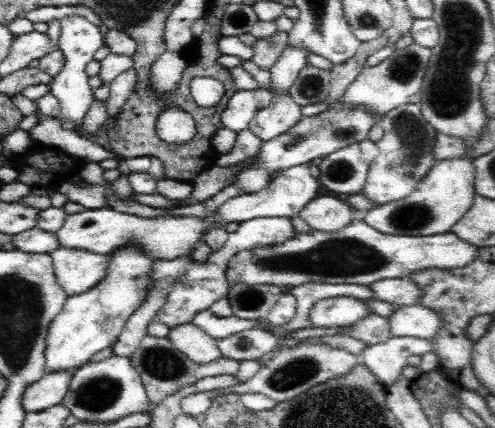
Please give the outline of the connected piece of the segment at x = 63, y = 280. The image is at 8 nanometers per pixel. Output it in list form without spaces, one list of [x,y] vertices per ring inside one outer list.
[[[58,248],[50,252],[55,278],[68,296],[94,288],[104,280],[108,257],[79,248]]]

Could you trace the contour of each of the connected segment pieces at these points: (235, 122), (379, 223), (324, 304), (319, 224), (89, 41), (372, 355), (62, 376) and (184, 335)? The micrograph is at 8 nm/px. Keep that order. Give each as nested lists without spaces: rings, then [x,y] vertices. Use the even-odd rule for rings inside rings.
[[[238,89],[227,101],[228,104],[220,113],[223,128],[236,133],[248,129],[250,121],[259,111],[254,91]]]
[[[466,156],[436,163],[410,195],[395,202],[377,205],[366,195],[358,193],[348,194],[348,204],[358,210],[368,210],[364,223],[378,232],[400,236],[432,236],[450,232],[474,203],[477,176],[474,160]]]
[[[339,296],[318,300],[310,308],[310,326],[332,328],[352,326],[358,320],[373,314],[366,301],[350,296]]]
[[[333,195],[314,197],[299,213],[299,217],[313,230],[338,232],[354,221],[354,210]]]
[[[80,15],[62,17],[60,20],[60,36],[58,48],[64,55],[64,66],[56,78],[51,78],[50,92],[58,99],[60,112],[59,122],[64,130],[72,131],[76,126],[83,124],[86,110],[94,102],[94,91],[88,83],[85,66],[92,60],[93,54],[104,46],[104,36],[99,26],[90,23]]]
[[[392,336],[386,342],[367,345],[359,359],[377,376],[387,388],[391,389],[400,378],[403,366],[407,365],[408,356],[434,353],[432,339],[412,336]]]
[[[74,370],[49,372],[34,384],[30,384],[22,394],[22,407],[28,412],[42,412],[49,406],[60,404],[70,388]]]
[[[193,323],[182,324],[180,326],[174,326],[168,334],[170,342],[177,348],[180,352],[183,352],[194,364],[208,364],[217,361],[221,355],[221,351],[216,346],[216,339],[212,338],[203,329]]]

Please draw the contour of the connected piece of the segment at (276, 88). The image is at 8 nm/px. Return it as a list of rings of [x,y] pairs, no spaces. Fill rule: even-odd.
[[[287,46],[269,70],[271,74],[271,90],[273,92],[289,92],[300,70],[307,65],[307,50],[297,46]]]

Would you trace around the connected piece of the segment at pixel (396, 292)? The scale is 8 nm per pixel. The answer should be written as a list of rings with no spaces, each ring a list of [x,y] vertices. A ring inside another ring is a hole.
[[[408,277],[382,280],[368,286],[378,300],[398,306],[420,305],[421,289]]]

